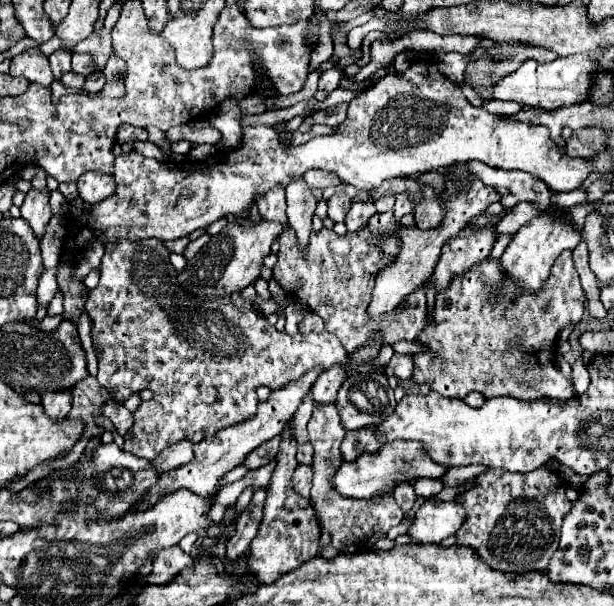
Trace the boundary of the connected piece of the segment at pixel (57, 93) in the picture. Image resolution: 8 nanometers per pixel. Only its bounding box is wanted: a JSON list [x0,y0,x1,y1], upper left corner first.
[51,80,83,103]

